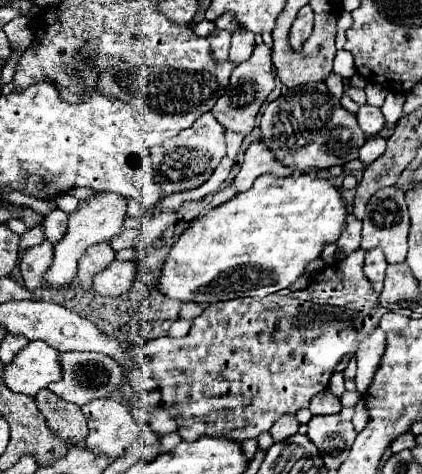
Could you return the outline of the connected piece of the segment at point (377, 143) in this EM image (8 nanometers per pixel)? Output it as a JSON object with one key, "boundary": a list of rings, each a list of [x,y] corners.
{"boundary":[[[382,137],[368,139],[368,141],[362,145],[362,149],[360,149],[360,161],[364,163],[364,167],[368,167],[368,165],[374,163],[374,159],[378,159],[384,151],[386,151],[386,139],[382,139]]]}

